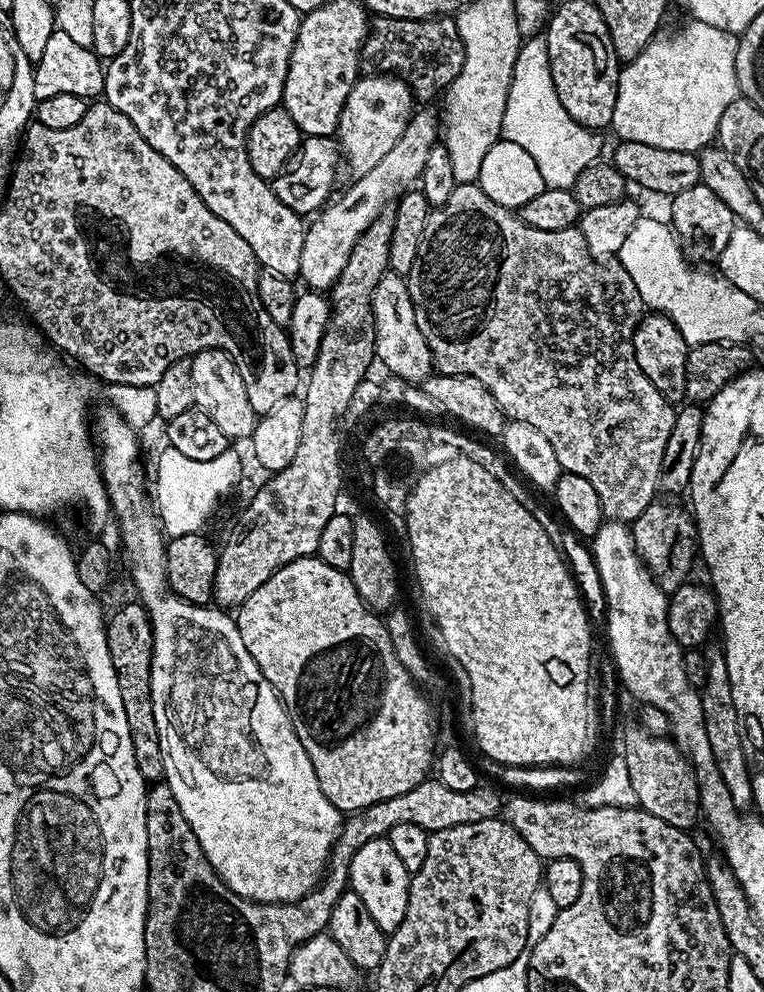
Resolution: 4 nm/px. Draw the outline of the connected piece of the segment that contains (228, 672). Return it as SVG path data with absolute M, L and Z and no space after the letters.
M115 410L104 412L96 420L96 428L94 424L94 444L98 449L100 472L104 478L104 485L107 488L107 503L112 506L112 512L116 515L116 520L120 523L120 536L124 539L124 556L128 559L128 564L132 567L132 584L136 587L139 603L143 604L145 611L148 612L148 618L152 623L152 669L150 670L150 690L152 691L152 713L154 714L154 722L158 726L158 738L162 746L162 762L164 763L164 780L170 786L170 790L174 794L174 798L178 802L178 806L182 806L182 814L186 818L186 822L190 822L190 830L194 830L194 834L198 838L198 842L202 846L202 850L206 854L206 858L210 862L210 866L214 866L214 870L224 879L224 885L230 890L234 890L234 894L238 894L242 898L246 898L250 902L257 904L289 904L298 898L302 898L306 894L310 894L323 881L325 872L328 871L328 860L332 857L332 847L336 845L336 838L340 833L342 823L342 813L334 806L334 802L330 802L330 798L326 798L326 794L322 794L322 786L318 786L318 774L314 774L314 766L310 762L310 754L306 754L306 750L302 746L302 742L298 742L298 734L294 734L294 726L290 722L288 712L284 708L280 696L270 686L270 682L262 674L262 670L258 670L258 666L254 662L254 658L250 658L250 650L246 650L246 645L242 642L242 634L238 634L238 626L235 619L227 611L221 610L216 606L205 606L202 604L190 604L186 600L181 600L179 596L170 594L168 580L164 574L164 549L166 547L166 537L160 527L160 521L157 513L154 511L153 505L150 503L150 496L144 493L144 468L140 465L140 444L136 441L138 436L137 429L131 427L127 421L120 416L120 413Z

